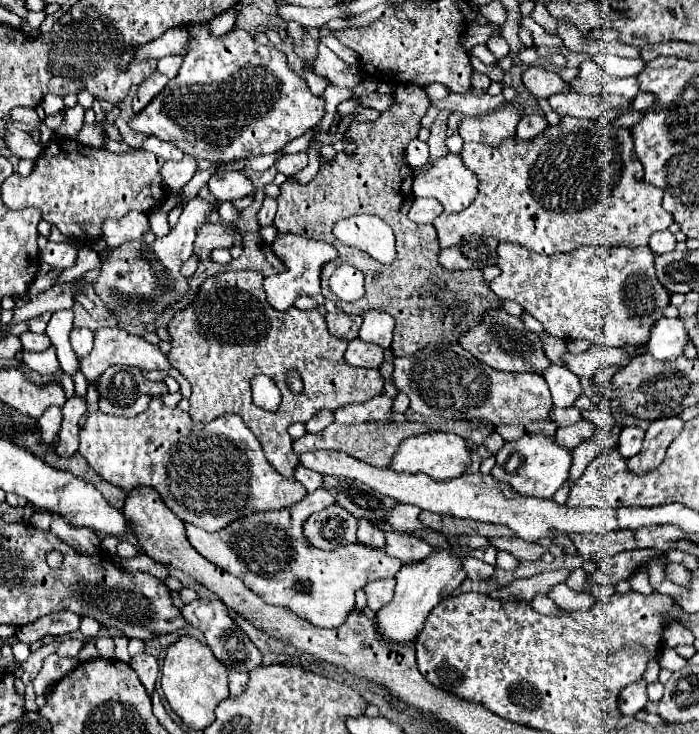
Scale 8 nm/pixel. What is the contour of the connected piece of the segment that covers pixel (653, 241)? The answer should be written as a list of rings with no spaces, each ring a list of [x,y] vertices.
[[[659,231],[659,233],[653,233],[651,239],[649,239],[649,247],[653,253],[657,255],[663,255],[667,251],[673,251],[675,249],[675,237],[673,233],[669,231]]]

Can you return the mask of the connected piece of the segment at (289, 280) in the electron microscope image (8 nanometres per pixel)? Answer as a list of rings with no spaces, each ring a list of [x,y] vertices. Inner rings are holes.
[[[279,233],[277,239],[271,243],[271,251],[285,267],[283,273],[269,275],[269,277],[265,277],[265,283],[263,283],[263,287],[267,291],[267,299],[275,309],[285,311],[303,295],[309,295],[309,297],[321,295],[321,287],[319,287],[321,285],[321,269],[325,263],[329,263],[337,257],[337,249],[333,245],[329,245],[325,241]]]

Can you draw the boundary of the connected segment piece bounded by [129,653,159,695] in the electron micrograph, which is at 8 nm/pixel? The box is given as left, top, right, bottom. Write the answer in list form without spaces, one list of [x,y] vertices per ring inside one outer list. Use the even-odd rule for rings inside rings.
[[[141,653],[141,655],[131,657],[129,665],[135,669],[135,673],[139,675],[141,683],[147,687],[147,691],[151,695],[153,687],[155,687],[155,681],[157,681],[157,671],[159,671],[157,659],[153,655],[149,655],[149,653]]]

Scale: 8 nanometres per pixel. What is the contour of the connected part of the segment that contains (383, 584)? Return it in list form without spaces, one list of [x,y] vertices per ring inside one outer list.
[[[379,579],[379,581],[369,583],[369,585],[365,587],[369,609],[371,609],[371,611],[377,611],[377,609],[381,609],[387,601],[391,601],[391,597],[393,597],[393,587],[395,587],[395,579]]]

